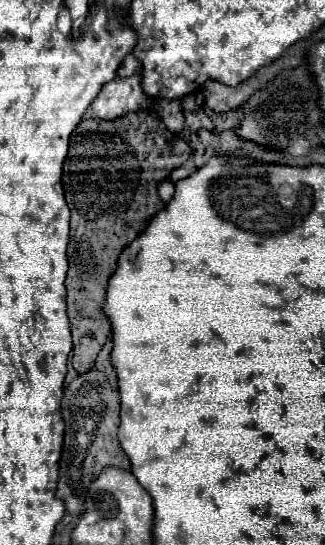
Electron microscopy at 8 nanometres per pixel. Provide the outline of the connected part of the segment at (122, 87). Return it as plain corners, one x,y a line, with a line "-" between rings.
132,75
108,81
92,101
92,109
100,119
116,119
130,111
148,109
150,103
150,97
142,91
142,77

